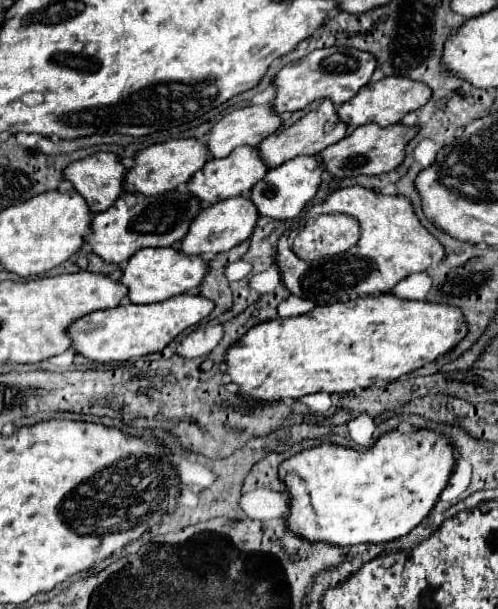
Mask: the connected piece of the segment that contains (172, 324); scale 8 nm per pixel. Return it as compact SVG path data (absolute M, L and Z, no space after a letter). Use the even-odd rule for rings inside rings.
M178 295L164 303L152 303L142 307L138 307L136 303L122 303L114 309L94 311L90 315L84 315L82 319L76 319L68 327L68 335L72 339L72 347L92 361L126 361L130 357L142 357L162 351L184 329L198 325L212 311L214 303L210 303L210 299L202 295Z

